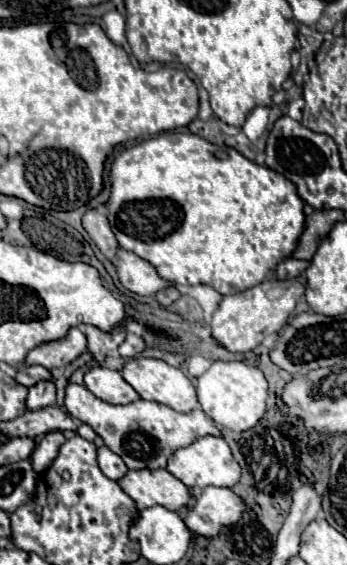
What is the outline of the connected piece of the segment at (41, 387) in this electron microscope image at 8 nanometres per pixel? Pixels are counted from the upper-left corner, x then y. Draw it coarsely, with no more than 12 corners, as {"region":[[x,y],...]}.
{"region":[[40,381],[28,389],[30,411],[56,401],[54,381]]}

